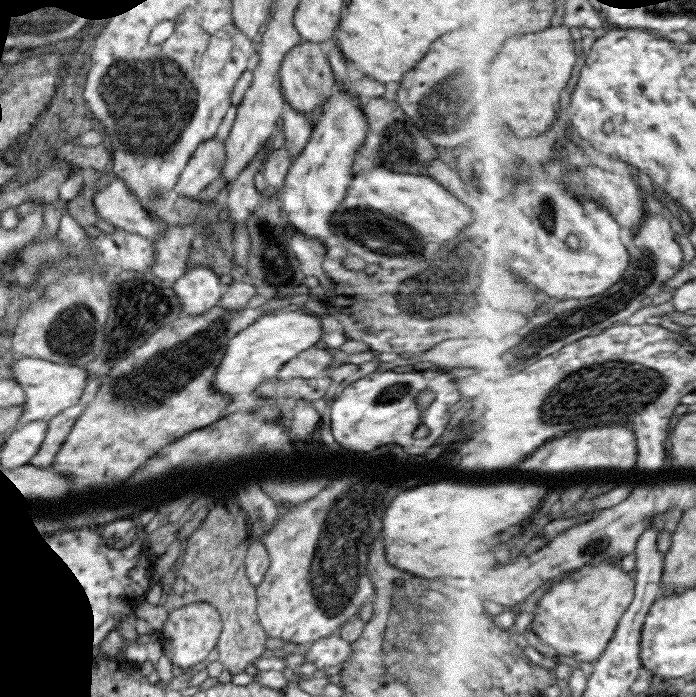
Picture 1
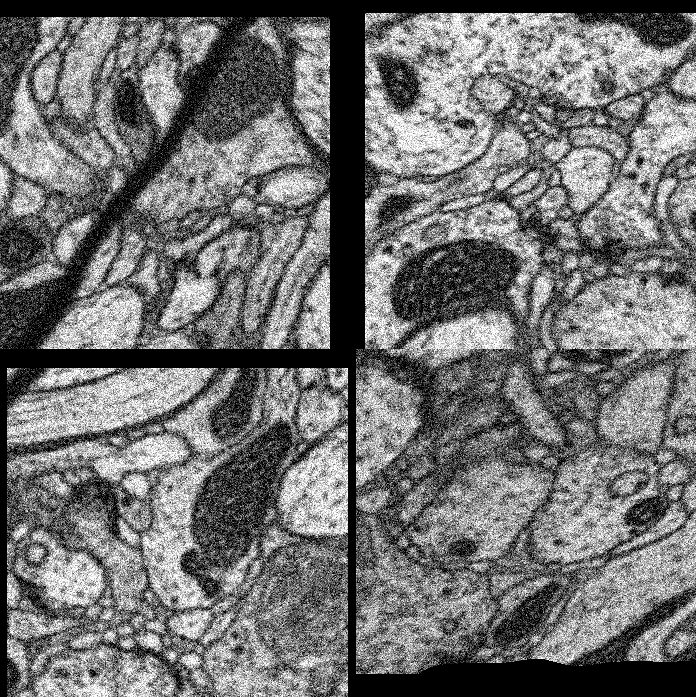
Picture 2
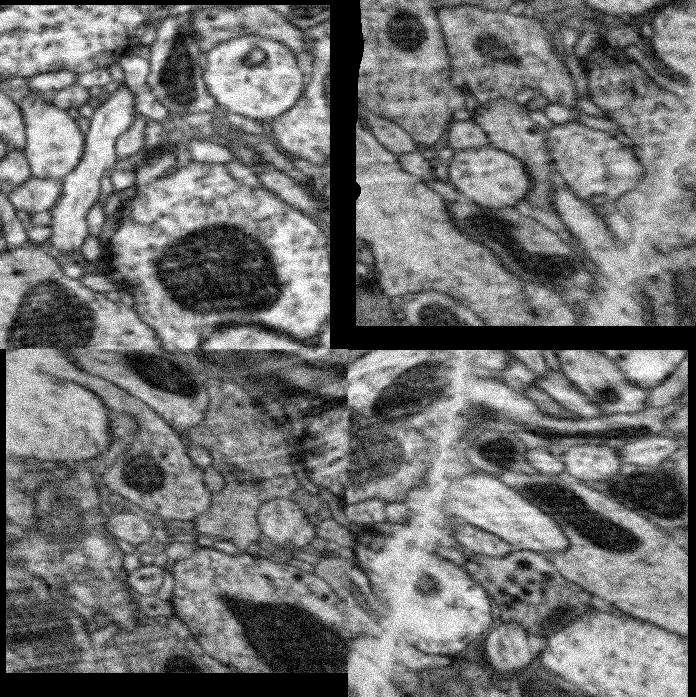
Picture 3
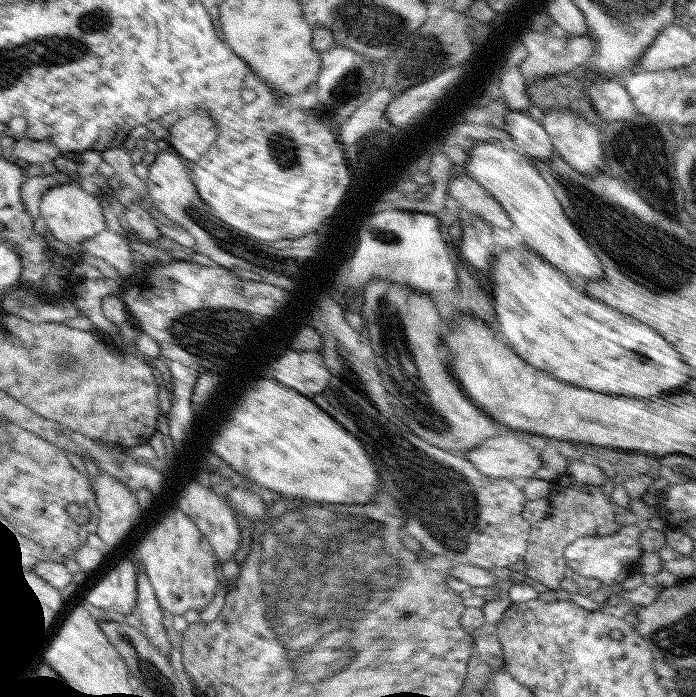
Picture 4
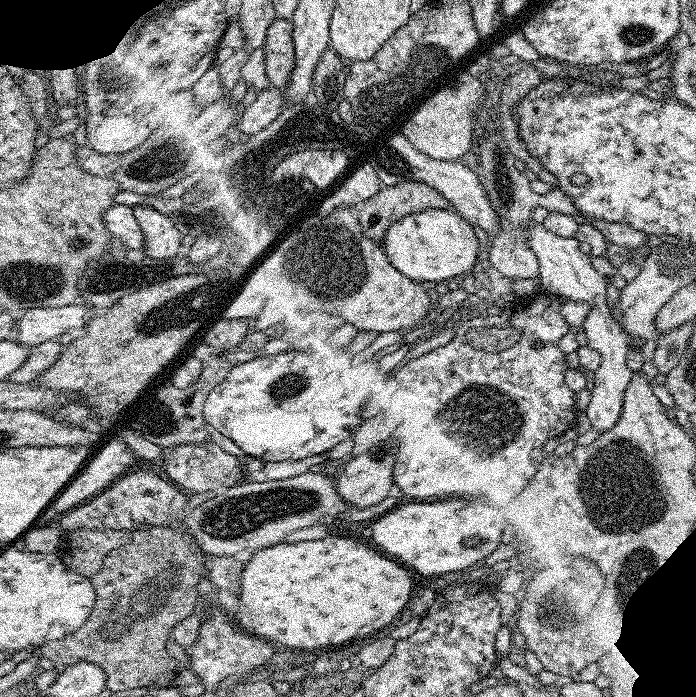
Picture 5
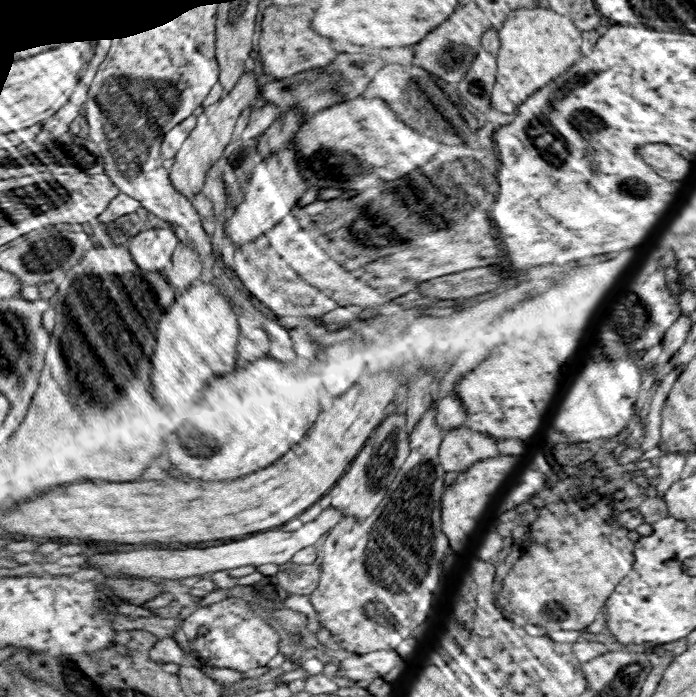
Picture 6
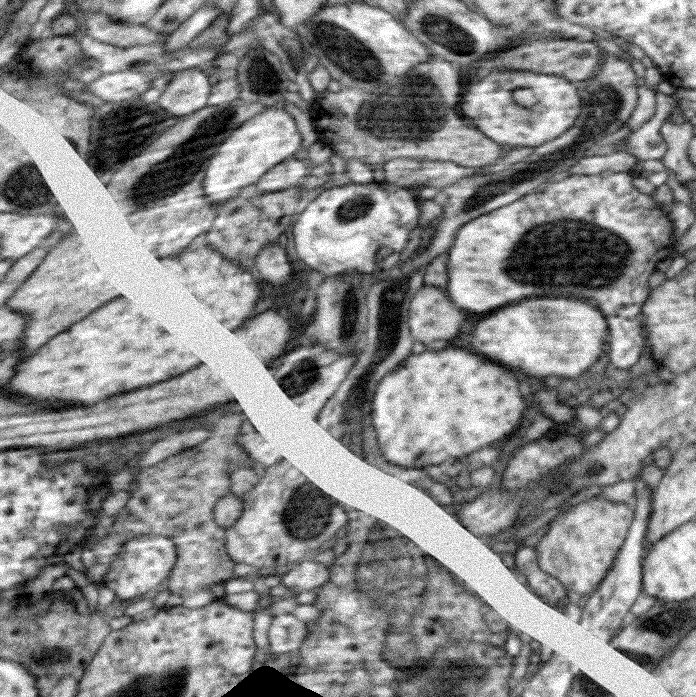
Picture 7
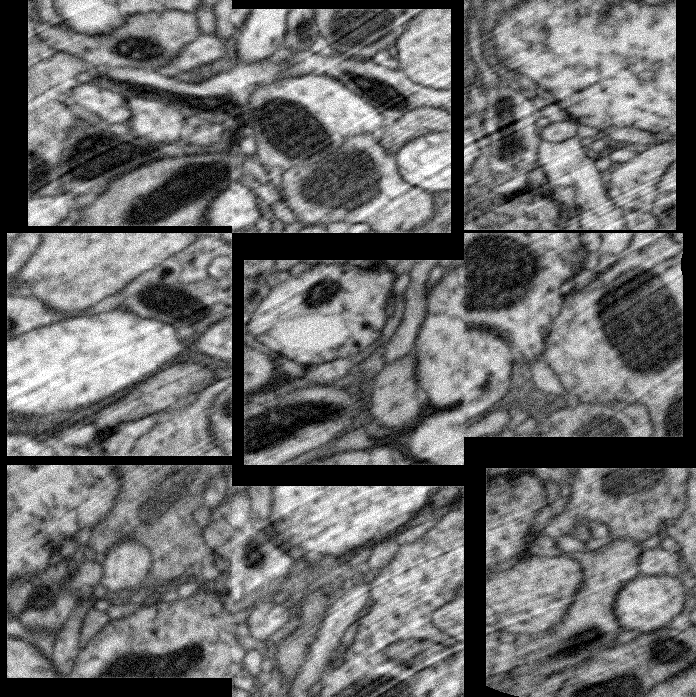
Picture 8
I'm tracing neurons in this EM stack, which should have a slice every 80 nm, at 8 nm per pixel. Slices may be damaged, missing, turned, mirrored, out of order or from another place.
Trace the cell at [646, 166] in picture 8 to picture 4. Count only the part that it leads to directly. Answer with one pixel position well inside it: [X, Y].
[74, 215]

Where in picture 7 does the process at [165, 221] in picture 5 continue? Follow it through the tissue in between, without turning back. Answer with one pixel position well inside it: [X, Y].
[187, 92]

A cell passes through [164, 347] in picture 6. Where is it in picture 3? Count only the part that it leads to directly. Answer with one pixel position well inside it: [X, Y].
[491, 504]

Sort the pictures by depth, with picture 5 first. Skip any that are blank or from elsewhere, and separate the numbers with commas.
5, 8, 3, 7, 1, 4, 2, 6

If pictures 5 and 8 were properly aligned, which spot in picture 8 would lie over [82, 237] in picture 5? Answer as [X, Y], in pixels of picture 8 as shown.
[66, 117]

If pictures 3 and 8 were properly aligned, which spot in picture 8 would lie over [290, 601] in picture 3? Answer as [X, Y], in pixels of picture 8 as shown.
[130, 655]

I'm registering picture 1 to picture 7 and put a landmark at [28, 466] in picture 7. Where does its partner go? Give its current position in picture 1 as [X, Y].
[97, 541]

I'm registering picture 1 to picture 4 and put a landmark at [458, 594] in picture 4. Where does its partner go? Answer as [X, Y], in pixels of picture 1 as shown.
[332, 678]

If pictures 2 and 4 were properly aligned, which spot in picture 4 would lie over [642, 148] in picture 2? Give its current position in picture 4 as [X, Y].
[13, 193]

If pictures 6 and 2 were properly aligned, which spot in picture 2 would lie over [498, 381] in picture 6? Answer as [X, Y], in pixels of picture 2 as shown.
[311, 322]

